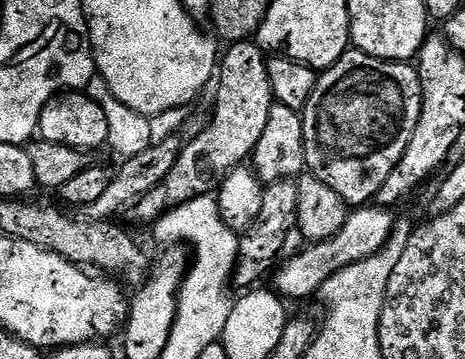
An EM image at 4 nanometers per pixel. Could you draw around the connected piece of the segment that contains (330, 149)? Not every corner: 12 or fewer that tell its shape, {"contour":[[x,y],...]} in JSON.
{"contour":[[347,49],[301,111],[306,171],[366,205],[404,157],[422,86]]}

